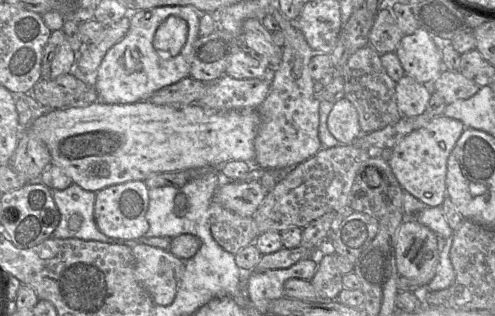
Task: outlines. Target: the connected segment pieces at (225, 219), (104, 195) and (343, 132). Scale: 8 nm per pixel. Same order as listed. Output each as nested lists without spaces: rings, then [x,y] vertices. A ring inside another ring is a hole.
[[[215,200],[209,207],[209,225],[215,241],[232,254],[253,244],[259,235],[253,217],[243,217]]]
[[[135,180],[106,187],[96,192],[94,218],[99,230],[113,239],[133,240],[144,236],[149,230],[146,212],[149,189],[144,181]]]
[[[345,97],[334,104],[327,127],[341,145],[352,145],[362,136],[357,110]]]

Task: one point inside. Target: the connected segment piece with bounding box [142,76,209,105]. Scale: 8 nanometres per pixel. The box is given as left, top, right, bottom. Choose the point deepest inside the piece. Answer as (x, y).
(186, 91)

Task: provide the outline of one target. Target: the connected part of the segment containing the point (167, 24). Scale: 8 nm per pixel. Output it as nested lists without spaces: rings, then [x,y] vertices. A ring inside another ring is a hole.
[[[169,16],[157,28],[153,46],[156,50],[169,52],[175,57],[181,51],[187,39],[188,25],[185,20],[177,16]]]

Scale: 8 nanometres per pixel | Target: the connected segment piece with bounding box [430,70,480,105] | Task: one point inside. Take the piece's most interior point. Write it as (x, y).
(452, 86)

